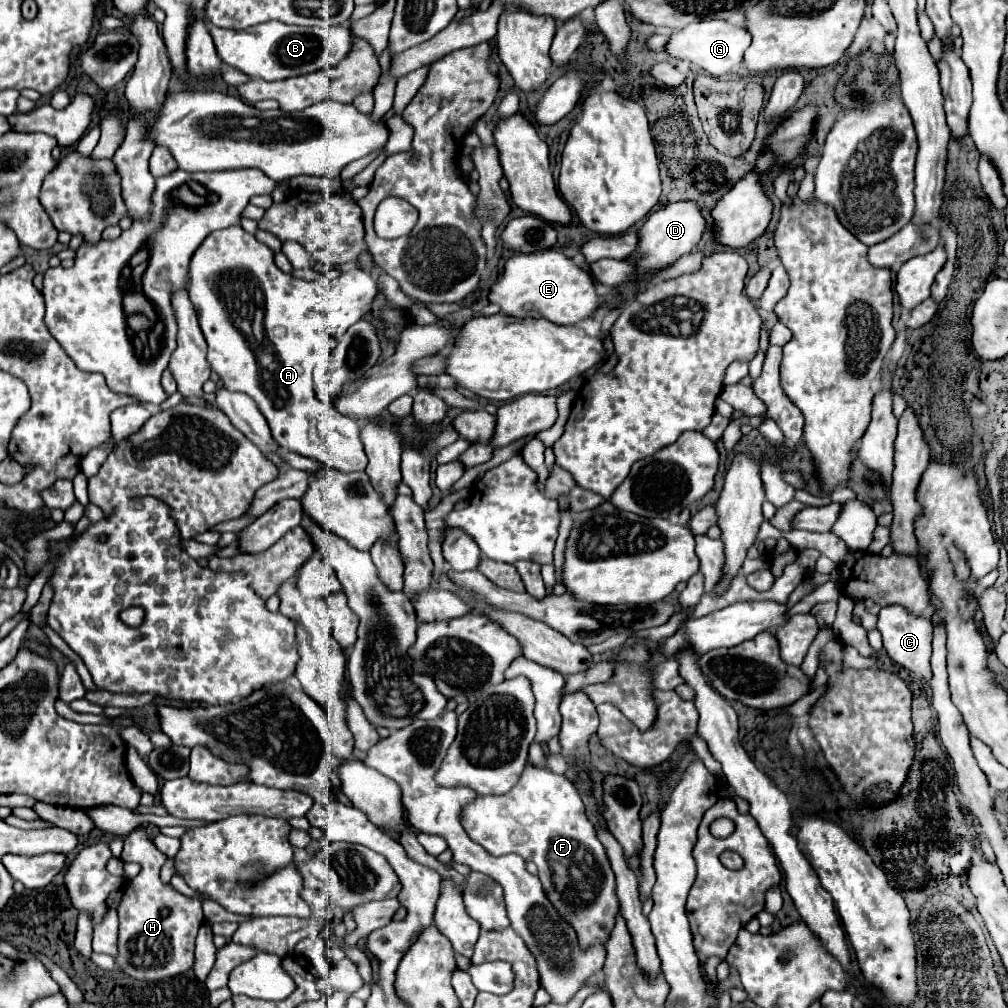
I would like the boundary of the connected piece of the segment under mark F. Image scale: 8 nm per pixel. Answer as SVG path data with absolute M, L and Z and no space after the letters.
M526 764L526 770L520 782L504 796L478 796L474 804L464 808L464 830L472 840L476 840L482 848L486 848L492 856L502 854L518 854L524 860L532 860L538 866L538 878L544 886L546 898L558 910L558 914L574 926L580 950L588 950L594 944L606 944L608 934L616 922L620 900L616 896L616 876L610 868L610 860L602 842L596 838L594 826L588 822L584 814L584 802L572 780L566 776L558 776L548 768Z

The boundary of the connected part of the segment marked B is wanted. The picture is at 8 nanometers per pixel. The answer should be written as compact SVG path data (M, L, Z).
M270 20L240 32L210 26L210 36L214 38L216 52L224 64L242 70L250 78L262 78L268 82L336 66L352 50L352 32L346 26L306 28Z

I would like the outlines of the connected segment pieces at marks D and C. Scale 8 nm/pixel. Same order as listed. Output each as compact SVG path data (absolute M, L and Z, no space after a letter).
M684 200L684 202L674 202L668 204L656 212L652 212L646 220L646 224L640 230L640 244L638 244L638 252L632 254L632 262L640 264L638 266L638 274L642 274L642 278L646 278L648 274L670 266L672 262L676 262L680 256L692 252L696 248L696 244L700 242L702 234L706 228L706 220L702 216L702 210L696 202Z
M886 606L878 614L878 630L882 632L884 650L888 656L904 666L906 670L914 672L920 680L926 684L932 680L932 668L930 668L930 656L932 656L932 624L926 616L914 618L906 612L902 606Z

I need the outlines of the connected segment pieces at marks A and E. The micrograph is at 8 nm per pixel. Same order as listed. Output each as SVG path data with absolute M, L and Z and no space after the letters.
M242 226L212 232L192 256L190 276L188 296L208 342L208 362L212 370L218 372L228 390L244 392L254 398L260 412L268 420L276 444L284 450L320 460L326 466L336 462L336 468L344 472L364 470L368 458L364 444L360 442L360 424L316 398L312 390L312 370L318 360L330 358L340 336L370 312L370 304L376 296L376 282L372 276L360 268L354 268L340 274L336 280L298 280L292 274L284 274L274 264L272 250L258 242L252 234L244 232Z
M556 250L512 256L504 266L502 278L498 278L498 282L492 286L488 298L508 316L548 318L550 322L564 326L590 318L600 306L600 296L596 294L592 274Z

